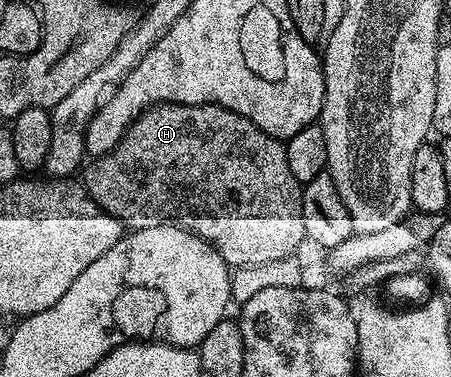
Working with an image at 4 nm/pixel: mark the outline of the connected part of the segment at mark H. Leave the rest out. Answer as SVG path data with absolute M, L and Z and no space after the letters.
M151 105L146 112L130 123L126 134L111 153L106 153L103 157L95 157L89 163L90 166L89 164L85 166L85 169L87 168L86 178L84 178L86 192L105 213L111 213L114 218L121 221L127 230L147 229L173 223L180 226L181 229L190 230L198 237L203 237L225 259L227 265L235 270L255 269L258 265L276 263L285 257L295 256L299 252L297 249L306 241L304 215L302 214L303 186L296 179L296 175L292 175L288 167L285 144L279 138L267 137L251 121L219 105Z

